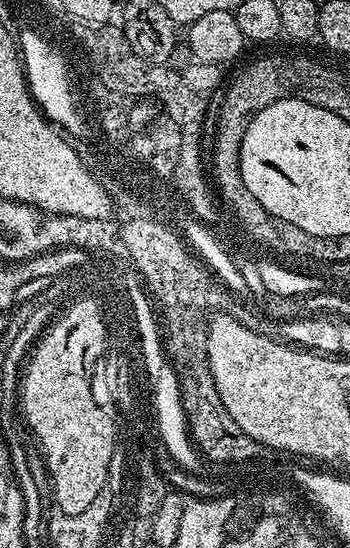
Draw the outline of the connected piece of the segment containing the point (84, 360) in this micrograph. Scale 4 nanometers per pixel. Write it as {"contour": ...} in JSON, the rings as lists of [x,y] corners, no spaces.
{"contour":[[[86,302],[76,310],[61,313],[36,338],[22,370],[22,381],[19,383],[22,418],[27,429],[36,433],[36,438],[44,449],[44,462],[48,465],[48,474],[52,477],[52,494],[56,497],[55,509],[61,514],[77,514],[90,508],[91,502],[102,490],[104,470],[108,470],[108,454],[112,454],[112,426],[108,426],[108,418],[104,418],[104,414],[100,414],[100,410],[92,406],[90,396],[91,369],[94,366],[90,356],[94,352],[100,354],[98,348],[103,339],[104,329],[100,326],[100,314],[96,314],[96,305]]]}

